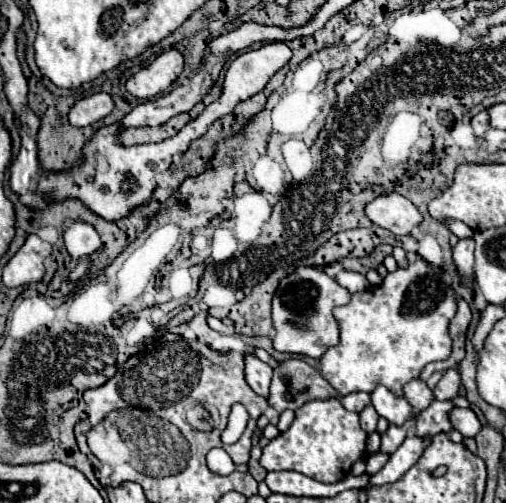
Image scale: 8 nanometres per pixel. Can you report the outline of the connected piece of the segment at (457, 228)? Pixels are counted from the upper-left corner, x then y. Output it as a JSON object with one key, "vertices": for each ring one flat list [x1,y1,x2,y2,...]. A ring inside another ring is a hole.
{"vertices":[[449,220,447,222,449,230,457,236,457,238,471,238,473,236,473,230,469,226,465,226,463,222,457,222,457,220]]}

